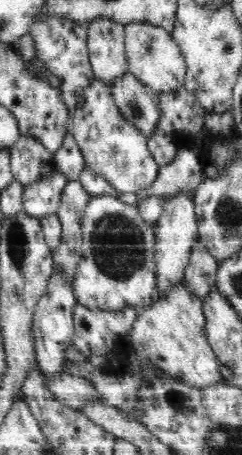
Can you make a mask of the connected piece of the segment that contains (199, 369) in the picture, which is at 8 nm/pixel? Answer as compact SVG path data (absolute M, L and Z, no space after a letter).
M182 280L182 283L174 288L164 300L157 300L154 296L152 304L139 308L138 318L134 320L131 330L132 346L139 355L142 355L142 358L150 359L150 362L155 363L157 368L170 377L183 381L186 386L195 389L206 389L222 380L220 363L206 339L203 305L203 301L195 300L195 297L187 292L187 286Z

